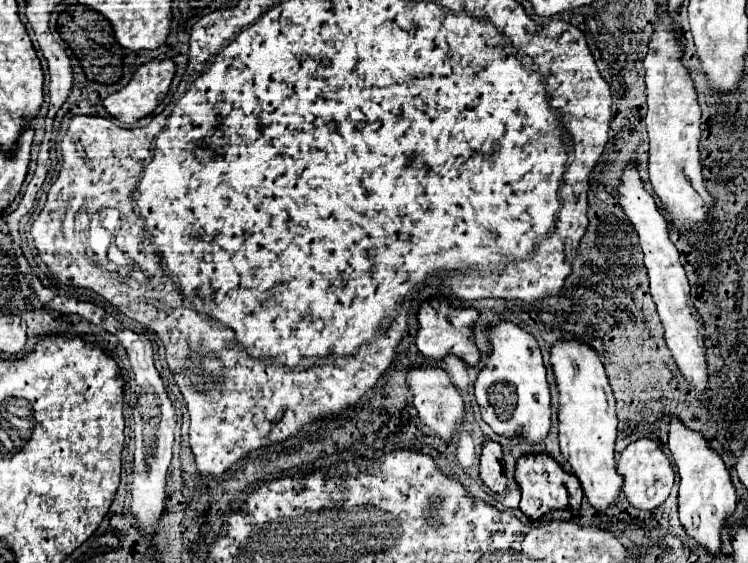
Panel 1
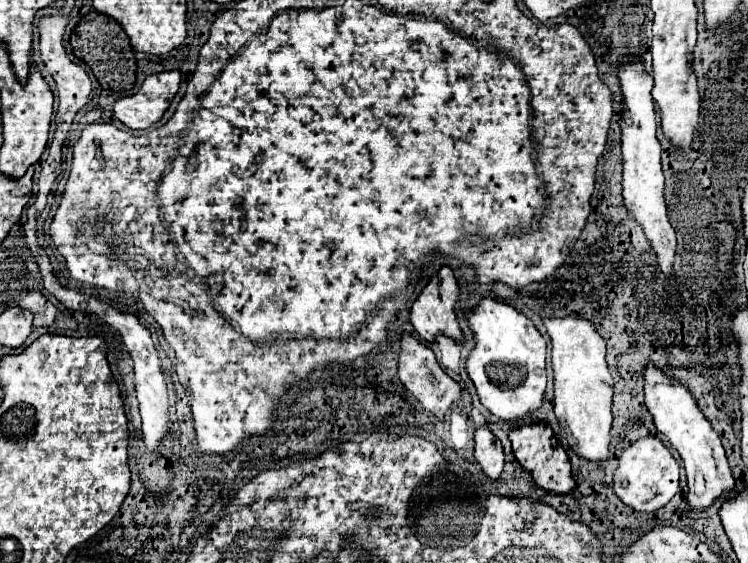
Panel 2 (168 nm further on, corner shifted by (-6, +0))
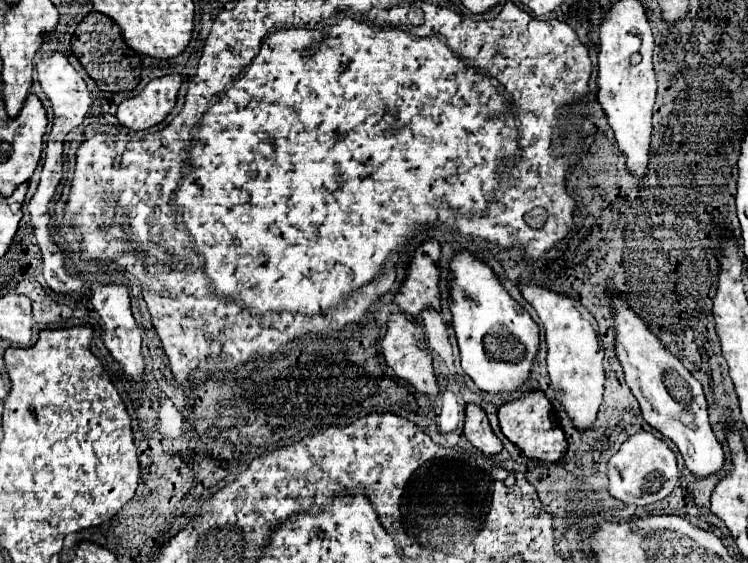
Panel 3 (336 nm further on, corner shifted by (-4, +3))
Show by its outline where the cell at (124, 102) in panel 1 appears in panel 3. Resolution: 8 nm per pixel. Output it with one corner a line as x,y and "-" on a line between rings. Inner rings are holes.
166,75
150,81
138,97
126,99
118,105
116,117
120,125
132,131
140,131
162,123
164,117
176,105
180,85
182,85
180,75

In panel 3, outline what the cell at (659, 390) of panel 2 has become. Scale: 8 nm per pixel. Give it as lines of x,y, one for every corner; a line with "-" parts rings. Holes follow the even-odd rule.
606,289
606,295
610,299
610,309
614,315
616,357
624,369
626,385
640,403
644,421
676,443
686,467
692,473
696,473
698,477
716,473
724,467
724,453
708,421
702,385
664,347
664,343
656,335
652,335
648,325
632,311
628,299
622,293

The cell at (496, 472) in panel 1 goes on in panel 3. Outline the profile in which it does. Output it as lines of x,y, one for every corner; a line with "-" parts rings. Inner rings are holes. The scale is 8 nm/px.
468,403
464,417
464,435
466,439
486,455
502,451
502,441
492,433
488,417
480,405

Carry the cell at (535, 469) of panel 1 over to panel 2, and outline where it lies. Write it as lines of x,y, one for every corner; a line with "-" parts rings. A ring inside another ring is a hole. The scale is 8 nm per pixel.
534,424
534,426
516,428
510,432
510,442
512,442
516,460
522,464
524,470
528,470
532,474
536,488
542,488
542,490
554,492
554,494
570,494
576,490
576,480
572,476
570,460
548,426

